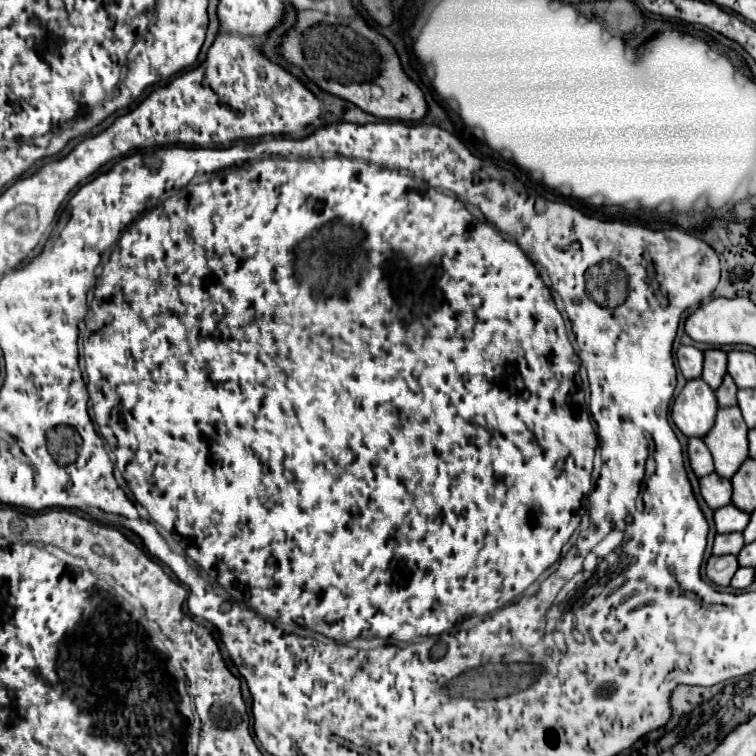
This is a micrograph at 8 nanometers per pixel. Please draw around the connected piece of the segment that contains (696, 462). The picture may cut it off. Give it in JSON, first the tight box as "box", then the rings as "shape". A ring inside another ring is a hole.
{"box":[688,437,714,477],"shape":[[[694,437],[688,441],[688,457],[690,457],[690,465],[698,477],[710,475],[714,471],[714,459],[702,439]]]}

